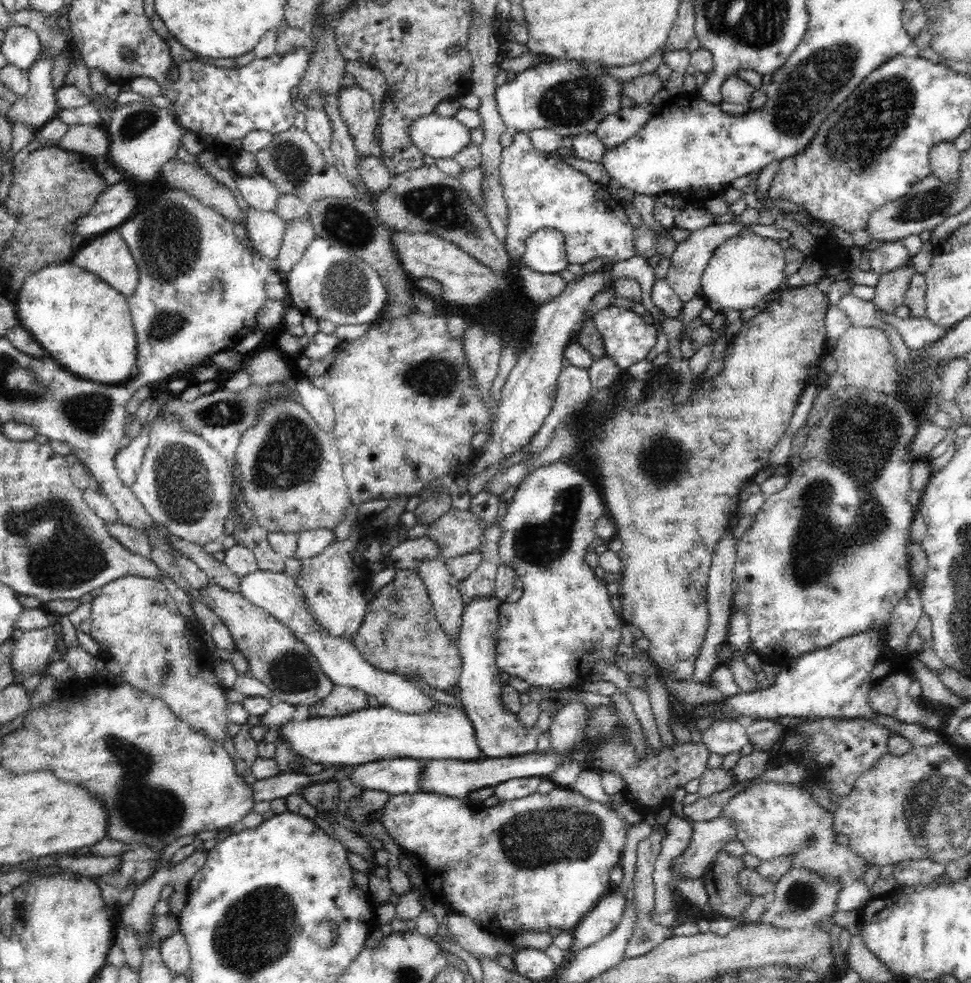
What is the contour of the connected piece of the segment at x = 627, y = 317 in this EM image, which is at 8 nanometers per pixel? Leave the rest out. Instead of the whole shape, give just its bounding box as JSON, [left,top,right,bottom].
[594,305,657,369]

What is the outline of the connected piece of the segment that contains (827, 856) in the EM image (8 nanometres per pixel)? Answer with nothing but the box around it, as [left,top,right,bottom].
[720,781,870,882]

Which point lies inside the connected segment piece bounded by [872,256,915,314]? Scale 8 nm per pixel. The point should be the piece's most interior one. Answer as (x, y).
(891, 288)

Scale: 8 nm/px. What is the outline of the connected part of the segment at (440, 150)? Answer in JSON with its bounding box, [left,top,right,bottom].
[410,112,471,158]

